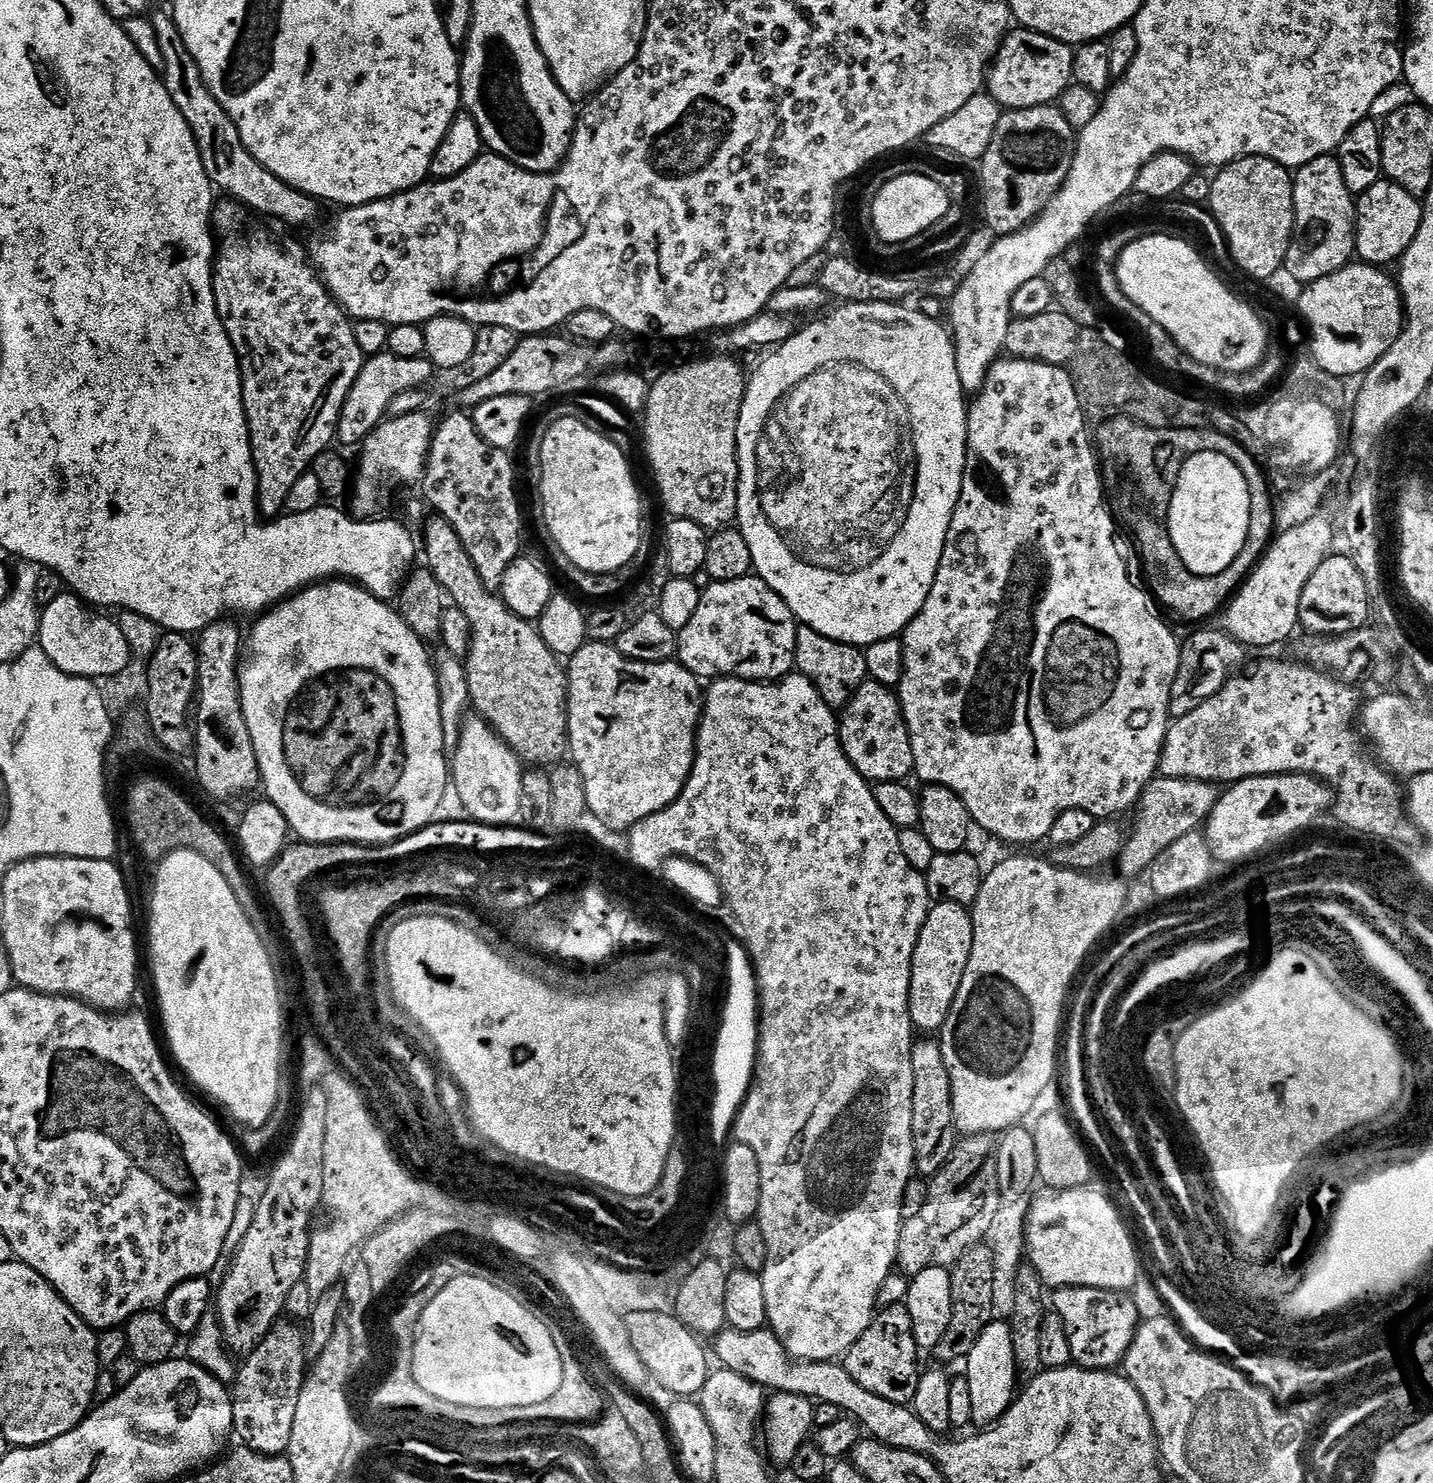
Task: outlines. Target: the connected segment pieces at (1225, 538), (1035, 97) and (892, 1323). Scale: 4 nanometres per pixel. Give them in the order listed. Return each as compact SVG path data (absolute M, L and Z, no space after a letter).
M1204 452L1190 456L1178 474L1178 484L1174 486L1173 501L1170 502L1166 517L1168 537L1178 550L1178 558L1190 570L1199 576L1222 574L1238 554L1242 554L1242 546L1246 546L1246 534L1250 530L1250 506L1252 495L1246 486L1246 478L1242 478L1242 470L1226 458L1226 454Z
M1017 27L1000 41L1000 51L986 77L987 95L1000 103L1001 109L1033 108L1059 101L1060 95L1073 83L1073 49L1060 41Z
M903 1302L881 1307L873 1315L862 1338L858 1338L858 1342L854 1342L854 1346L843 1357L842 1365L851 1378L871 1394L886 1398L889 1402L911 1405L922 1371L920 1356L922 1352L916 1347L908 1306Z

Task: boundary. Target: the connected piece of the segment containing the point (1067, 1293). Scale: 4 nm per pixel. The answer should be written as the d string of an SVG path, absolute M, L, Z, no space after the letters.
M1058 1288L1051 1295L1052 1304L1068 1335L1071 1363L1082 1368L1119 1369L1134 1342L1136 1329L1142 1323L1135 1302L1127 1300L1127 1295L1108 1292L1104 1288Z

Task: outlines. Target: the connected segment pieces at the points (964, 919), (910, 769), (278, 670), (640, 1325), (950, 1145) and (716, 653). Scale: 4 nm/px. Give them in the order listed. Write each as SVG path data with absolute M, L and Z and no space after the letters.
M954 902L933 903L922 926L918 946L914 950L910 982L910 1018L924 1034L939 1033L962 983L974 941L972 913Z
M866 682L854 694L854 698L839 713L840 741L846 758L869 782L881 784L882 782L894 782L895 780L907 781L907 776L913 775L916 763L914 762L914 750L912 749L912 735L904 722L903 710L900 699L891 687L875 682Z
M333 578L327 582L313 584L306 588L301 588L299 592L291 595L286 600L280 601L279 604L267 609L255 621L256 625L252 628L252 633L246 636L246 655L242 660L242 667L239 669L240 676L240 702L242 704L242 714L246 718L246 726L250 730L250 738L252 745L256 751L258 758L258 766L260 767L260 779L262 788L267 799L271 800L274 806L278 806L278 810L282 810L282 814L286 818L289 829L293 833L296 832L301 841L311 842L313 844L335 844L337 842L347 842L349 844L363 844L365 846L379 846L382 844L393 844L395 840L403 840L409 836L411 832L419 832L421 828L433 823L437 819L436 811L440 808L440 803L444 800L444 795L450 792L450 756L444 751L442 717L439 714L439 692L438 682L436 681L436 666L433 657L428 656L426 644L421 638L406 624L402 617L393 607L391 603L380 600L376 596L372 596L364 588L355 582L349 582L343 578Z
M666 1310L626 1312L625 1328L630 1334L631 1345L646 1366L649 1377L654 1379L654 1382L656 1380L662 1389L678 1398L697 1397L710 1375L707 1349L705 1352L699 1337L691 1329L685 1327L673 1313L666 1312Z
M922 1039L913 1043L911 1052L914 1077L911 1136L914 1138L915 1169L921 1177L931 1178L947 1163L958 1141L958 1133L953 1122L952 1083L941 1048L933 1039Z
M749 574L738 578L737 580L717 580L709 583L700 593L700 601L698 602L698 610L695 611L694 616L690 622L686 623L684 629L678 633L678 660L683 664L686 670L690 670L696 677L705 678L723 678L726 676L733 676L736 680L747 680L749 682L775 682L781 680L783 676L789 675L796 667L796 630L798 621L796 615L790 610L790 606L786 606L786 602L774 589L761 580L755 574Z

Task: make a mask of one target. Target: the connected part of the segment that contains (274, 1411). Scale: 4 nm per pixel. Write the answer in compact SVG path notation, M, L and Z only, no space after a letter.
M280 1320L271 1328L266 1338L249 1355L242 1368L237 1371L232 1386L232 1427L233 1433L243 1447L263 1456L278 1456L289 1451L292 1425L300 1398L304 1377L308 1371L305 1333L295 1327L295 1323Z

